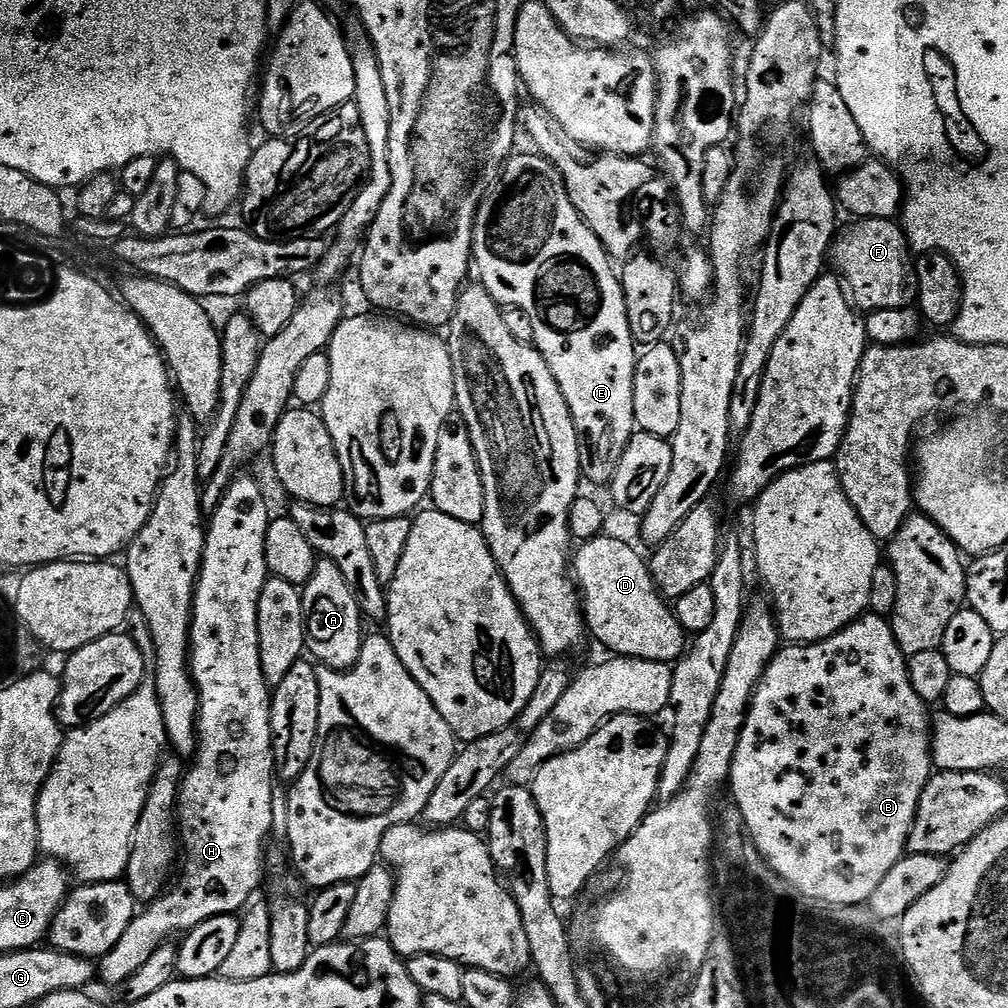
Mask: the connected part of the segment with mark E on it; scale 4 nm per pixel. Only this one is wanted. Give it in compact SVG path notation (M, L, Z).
M539 154L532 156L513 155L503 163L499 169L500 178L498 192L485 191L480 197L480 205L476 211L476 224L472 227L472 259L474 261L475 271L480 271L478 276L479 283L483 284L484 289L496 299L497 304L505 309L517 308L518 311L524 312L528 319L528 324L532 327L531 339L534 341L534 347L542 354L546 366L550 366L550 374L554 374L554 382L562 390L562 398L566 398L566 406L572 415L574 430L578 434L578 446L580 447L580 474L585 481L594 483L597 486L611 485L614 478L614 470L630 442L630 438L637 431L636 415L634 414L634 374L636 373L636 361L638 359L638 345L632 339L630 322L626 314L626 302L624 301L624 288L620 284L620 278L617 269L612 269L614 264L613 257L602 246L602 242L586 226L586 222L578 214L578 210L570 202L568 191L560 179L559 172L553 169L550 161L544 159Z

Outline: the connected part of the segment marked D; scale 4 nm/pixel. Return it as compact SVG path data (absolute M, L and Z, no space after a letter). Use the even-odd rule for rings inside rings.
M605 534L596 536L593 540L585 540L575 549L574 555L570 560L570 572L574 577L578 589L578 595L582 601L582 611L584 614L584 622L590 636L593 636L598 643L604 648L609 648L609 653L615 654L620 658L627 658L629 660L653 660L654 662L662 662L666 665L671 665L673 662L680 659L684 655L686 649L689 647L690 640L686 635L684 627L678 622L675 611L670 607L669 601L660 595L660 591L656 589L656 583L652 577L652 572L648 569L648 560L645 557L640 557L636 553L637 549L633 545L626 542L620 542L615 538L610 538Z

